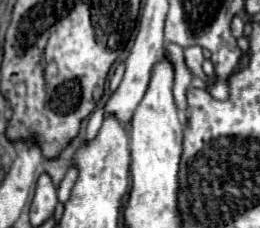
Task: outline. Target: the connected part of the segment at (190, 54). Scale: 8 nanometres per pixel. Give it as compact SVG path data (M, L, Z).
M198 45L186 47L186 49L184 49L184 59L186 59L188 69L190 69L194 75L204 75L204 71L202 71L202 63L204 63L202 47L198 47Z

